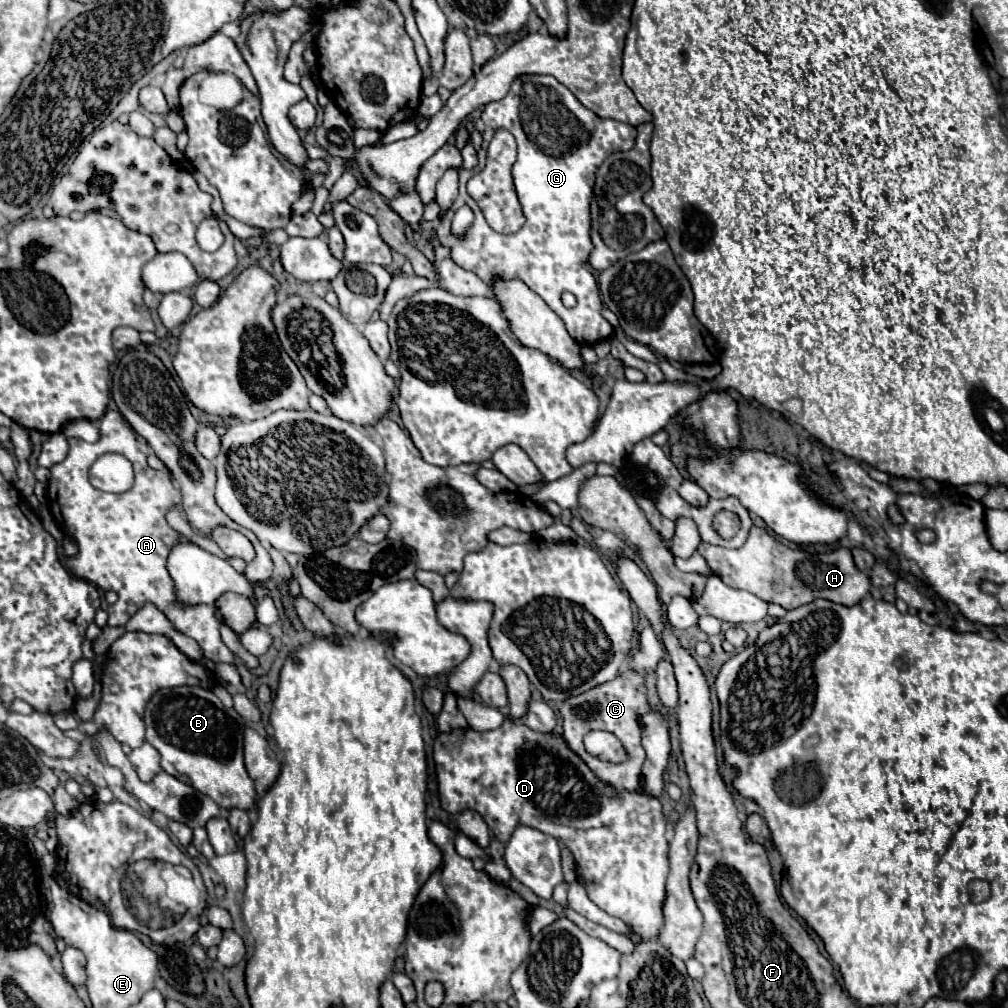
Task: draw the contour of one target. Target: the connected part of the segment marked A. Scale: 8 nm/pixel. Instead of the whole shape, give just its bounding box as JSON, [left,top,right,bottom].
[46,411,234,661]

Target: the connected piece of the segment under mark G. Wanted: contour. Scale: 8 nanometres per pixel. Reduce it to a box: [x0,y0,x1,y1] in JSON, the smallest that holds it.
[438,75,636,345]

